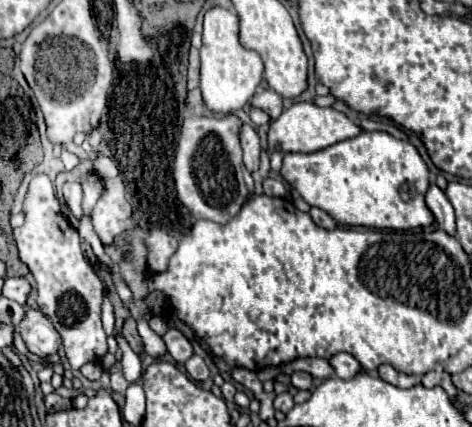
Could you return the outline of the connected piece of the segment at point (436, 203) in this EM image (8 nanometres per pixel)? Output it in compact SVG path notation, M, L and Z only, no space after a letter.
M436 182L430 184L428 192L426 192L426 204L430 208L430 212L434 214L436 222L440 228L444 228L448 234L456 232L456 222L454 222L454 208L450 204L450 200L446 198L444 190L440 190L436 186Z

